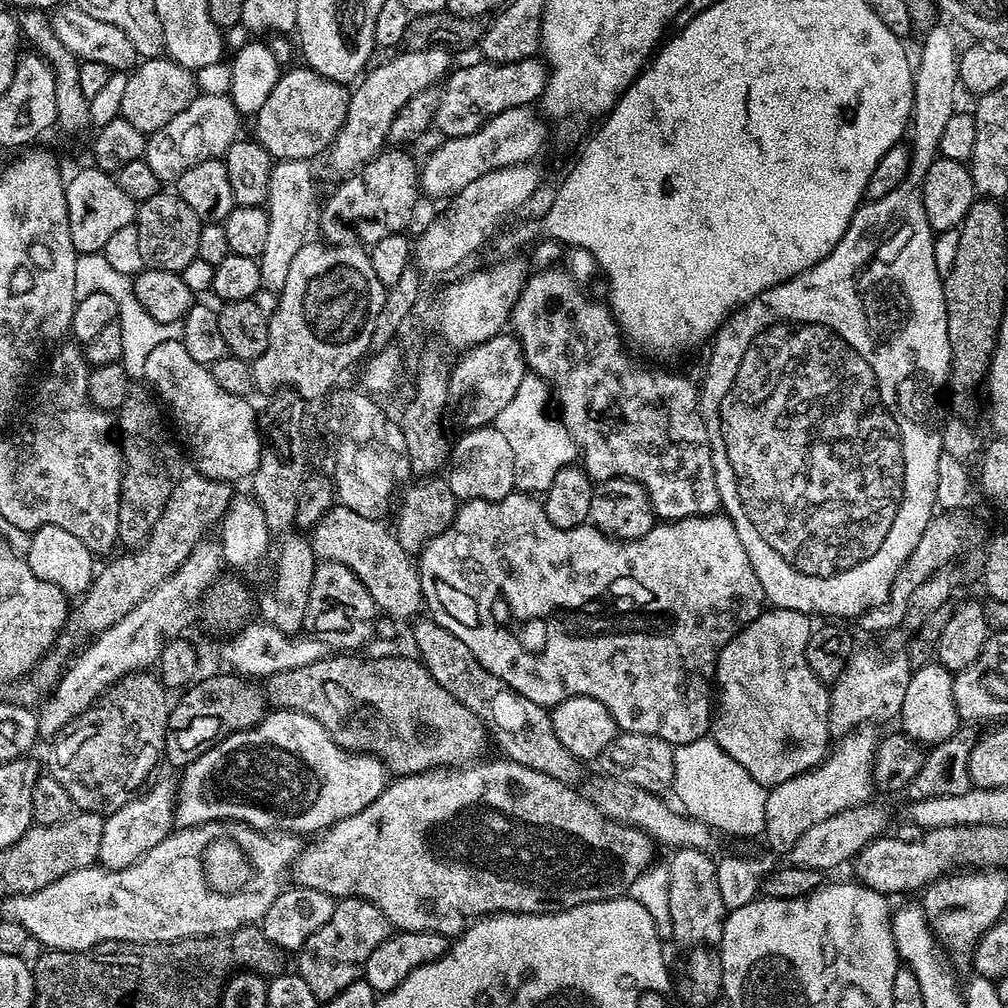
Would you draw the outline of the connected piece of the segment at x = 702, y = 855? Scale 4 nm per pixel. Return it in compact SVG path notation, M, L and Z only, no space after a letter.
M679 848L668 860L668 906L672 922L672 937L685 948L704 948L717 945L723 934L728 915L719 891L717 861L707 852L694 848Z

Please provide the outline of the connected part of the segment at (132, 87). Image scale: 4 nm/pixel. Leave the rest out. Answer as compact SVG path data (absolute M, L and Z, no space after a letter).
M164 56L151 57L139 63L129 75L123 93L120 116L145 136L157 132L175 114L190 104L198 89L193 71Z

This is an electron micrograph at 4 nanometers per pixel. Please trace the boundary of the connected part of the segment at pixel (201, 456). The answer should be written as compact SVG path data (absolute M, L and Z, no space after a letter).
M179 339L162 342L150 352L142 365L146 379L152 383L151 391L162 401L163 407L176 419L182 435L188 439L192 452L196 455L199 475L209 476L212 480L247 481L255 476L260 465L262 451L262 432L258 427L258 412L248 405L249 401L242 396L226 394L212 377L211 371L205 365L194 362L190 354L186 354L186 346Z

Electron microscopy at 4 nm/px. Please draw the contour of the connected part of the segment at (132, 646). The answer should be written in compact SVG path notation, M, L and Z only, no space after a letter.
M205 539L190 554L190 558L186 558L178 571L166 578L166 582L162 582L162 586L158 586L146 599L138 602L138 606L134 606L134 610L130 610L126 618L114 622L114 626L95 637L67 665L52 695L39 705L39 735L58 735L68 723L69 727L77 721L111 684L117 684L131 672L151 669L159 661L165 644L183 637L186 633L184 631L195 620L197 623L208 589L221 579L220 568L222 569L221 545L215 539Z

